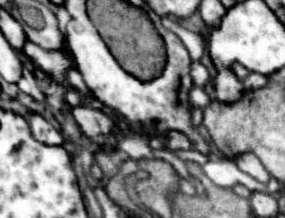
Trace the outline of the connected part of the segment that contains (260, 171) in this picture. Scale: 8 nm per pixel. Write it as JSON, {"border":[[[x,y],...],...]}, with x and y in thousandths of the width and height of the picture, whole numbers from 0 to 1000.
{"border":[[[846,706],[839,725],[825,725],[825,743],[832,743],[832,761],[853,780],[853,789],[867,789],[874,807],[888,807],[895,826],[909,826],[909,835],[923,835],[923,844],[937,844],[944,835],[944,789],[930,780],[930,761],[902,734],[902,716],[888,716],[888,706]]]}

